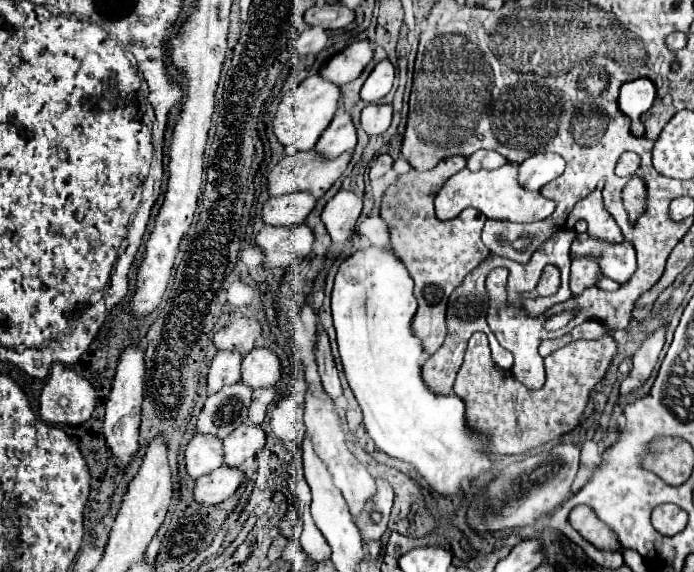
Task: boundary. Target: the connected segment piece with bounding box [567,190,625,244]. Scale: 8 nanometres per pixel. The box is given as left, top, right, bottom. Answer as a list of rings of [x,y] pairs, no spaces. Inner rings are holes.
[[[595,190],[593,196],[587,196],[585,200],[581,200],[573,208],[573,214],[567,220],[567,224],[575,224],[575,220],[585,220],[589,224],[587,234],[591,238],[603,240],[607,244],[623,244],[625,242],[625,238],[621,234],[621,228],[611,218],[611,214],[603,208],[603,200],[601,200],[599,190]]]

